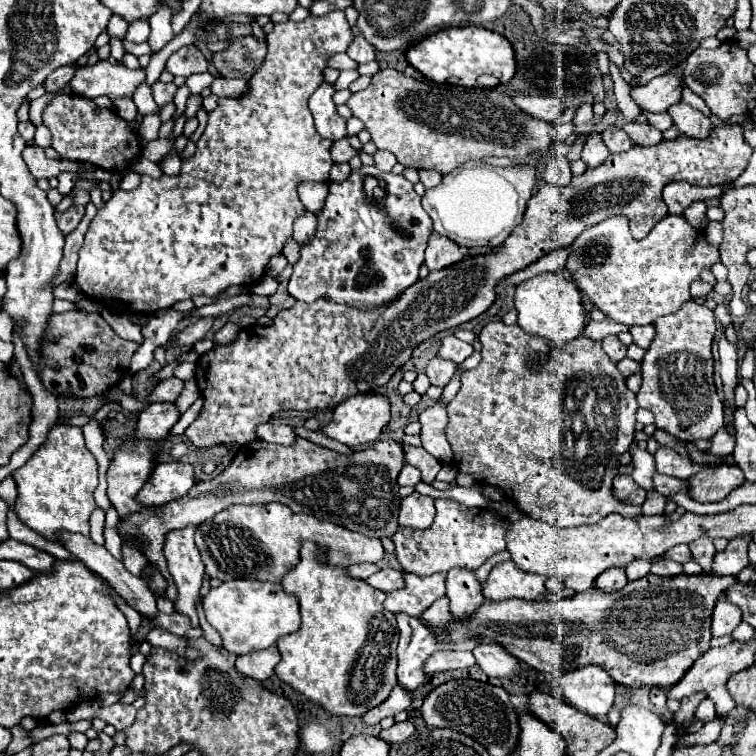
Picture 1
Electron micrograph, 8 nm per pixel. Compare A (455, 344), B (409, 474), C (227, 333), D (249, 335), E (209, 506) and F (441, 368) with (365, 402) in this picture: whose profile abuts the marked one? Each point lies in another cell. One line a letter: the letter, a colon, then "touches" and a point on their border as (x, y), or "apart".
A: apart
B: apart
C: apart
D: touches (355, 395)
E: touches (366, 445)
F: apart

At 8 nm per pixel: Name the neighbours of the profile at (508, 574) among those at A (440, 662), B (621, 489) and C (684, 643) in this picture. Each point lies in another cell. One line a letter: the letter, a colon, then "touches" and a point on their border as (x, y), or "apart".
A: apart
B: apart
C: touches (512, 598)

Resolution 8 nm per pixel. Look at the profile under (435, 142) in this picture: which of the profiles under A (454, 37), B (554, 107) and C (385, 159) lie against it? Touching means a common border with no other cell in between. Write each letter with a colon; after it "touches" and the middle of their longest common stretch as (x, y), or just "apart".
A: touches (457, 85)
B: touches (528, 114)
C: touches (389, 151)

